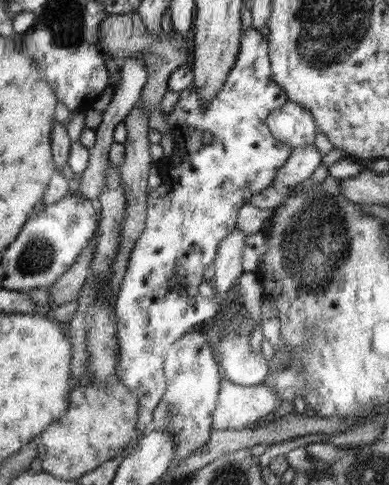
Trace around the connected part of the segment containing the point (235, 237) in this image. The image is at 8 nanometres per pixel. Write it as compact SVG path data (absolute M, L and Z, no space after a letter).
M236 228L222 241L214 261L215 275L210 281L215 292L232 289L232 285L237 283L237 279L243 274L242 256L247 246L246 236L244 231Z

